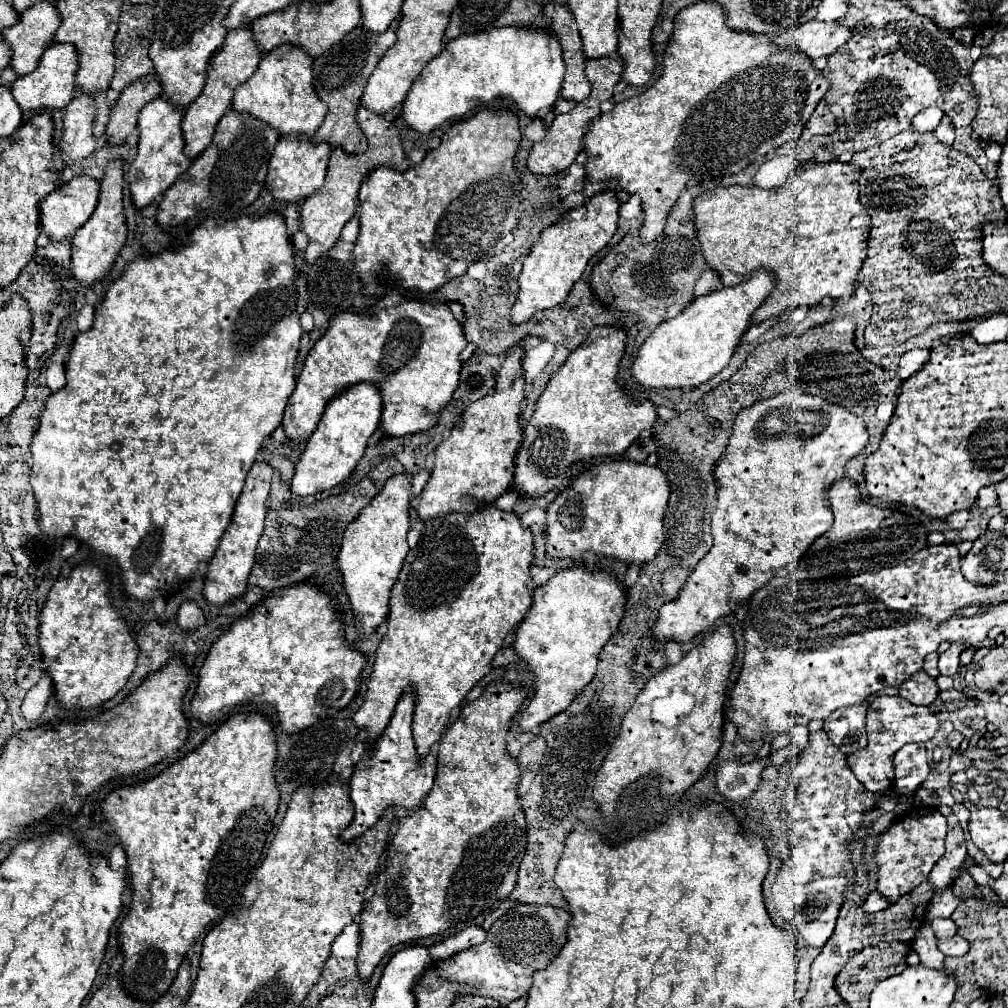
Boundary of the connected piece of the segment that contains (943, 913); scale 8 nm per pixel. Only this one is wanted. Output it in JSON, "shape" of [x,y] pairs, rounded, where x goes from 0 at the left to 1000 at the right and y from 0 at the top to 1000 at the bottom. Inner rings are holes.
{"shape":[[[944,879],[938,883],[938,885],[933,885],[933,887],[927,887],[925,889],[925,895],[921,899],[921,913],[927,913],[927,911],[940,911],[952,897],[954,893],[950,889],[946,889],[944,885]]]}

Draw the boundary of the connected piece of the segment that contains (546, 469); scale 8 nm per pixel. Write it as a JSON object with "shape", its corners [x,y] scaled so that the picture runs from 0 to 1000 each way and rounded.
{"shape":[[[591,323],[563,353],[562,361],[548,371],[520,425],[518,442],[512,452],[510,482],[516,490],[534,494],[550,482],[563,480],[563,466],[569,458],[587,452],[615,452],[637,427],[649,423],[651,403],[645,397],[619,391],[611,381],[619,345],[621,327],[617,323]]]}

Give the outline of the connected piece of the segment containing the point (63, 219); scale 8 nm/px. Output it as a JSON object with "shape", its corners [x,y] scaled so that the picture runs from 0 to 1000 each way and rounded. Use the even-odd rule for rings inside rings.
{"shape":[[[85,173],[73,175],[67,183],[62,183],[54,190],[50,190],[40,202],[42,228],[54,238],[71,236],[75,232],[75,228],[91,214],[91,210],[97,202],[97,190],[99,190],[99,181],[93,179],[91,175],[85,175]]]}

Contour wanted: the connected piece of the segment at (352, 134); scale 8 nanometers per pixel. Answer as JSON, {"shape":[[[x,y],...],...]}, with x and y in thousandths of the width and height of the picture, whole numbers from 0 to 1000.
{"shape":[[[397,16],[379,34],[361,30],[361,26],[353,26],[335,44],[331,44],[327,50],[323,50],[321,54],[317,54],[312,60],[312,65],[310,65],[312,67],[312,87],[313,87],[315,97],[325,103],[325,113],[323,113],[319,125],[313,129],[312,141],[327,141],[329,145],[339,145],[341,151],[345,151],[345,153],[363,151],[365,139],[353,121],[353,109],[355,109],[355,101],[359,97],[363,79],[371,71],[375,60],[393,42],[395,22],[397,22]]]}

